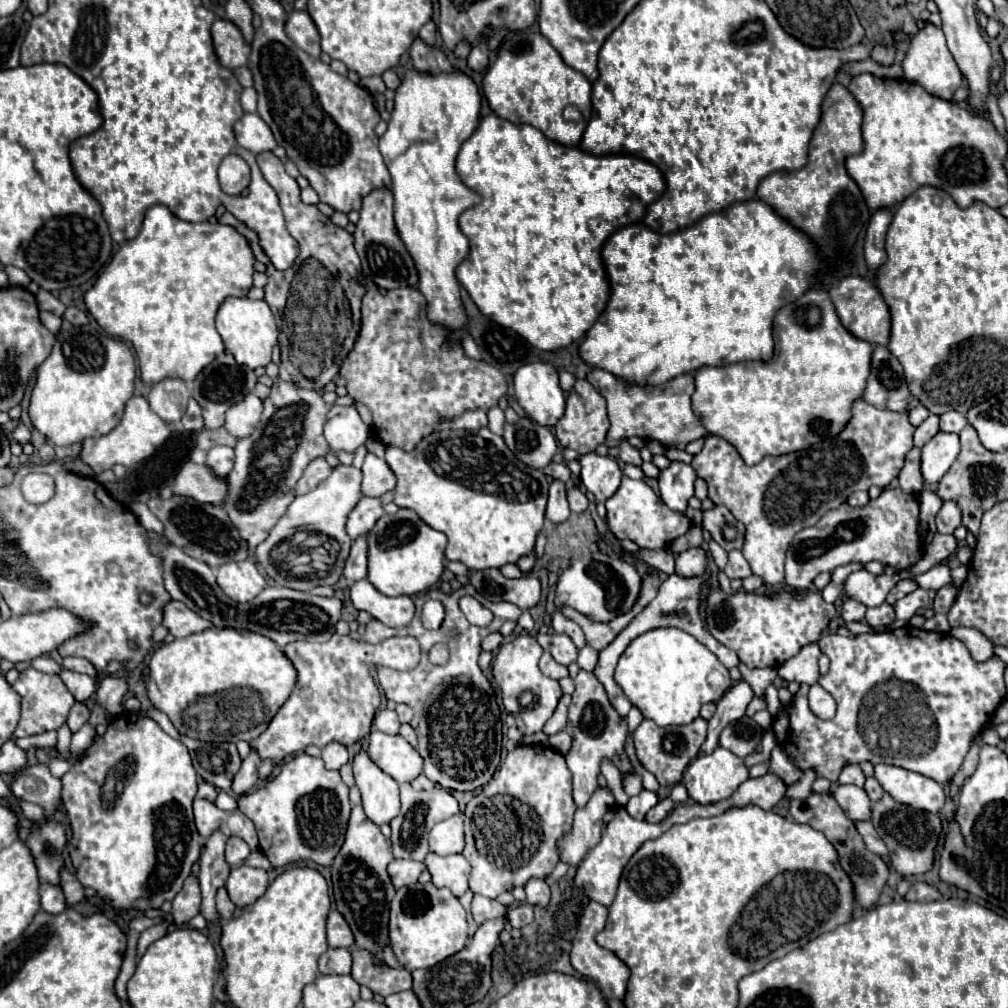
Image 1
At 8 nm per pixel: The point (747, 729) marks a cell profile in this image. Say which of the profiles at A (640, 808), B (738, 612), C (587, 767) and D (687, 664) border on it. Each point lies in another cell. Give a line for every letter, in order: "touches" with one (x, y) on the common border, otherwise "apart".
A: apart
B: apart
C: apart
D: apart

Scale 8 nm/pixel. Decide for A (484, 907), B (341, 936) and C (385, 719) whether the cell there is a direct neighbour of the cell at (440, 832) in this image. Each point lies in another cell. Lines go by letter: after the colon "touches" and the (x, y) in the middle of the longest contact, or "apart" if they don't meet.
A: apart
B: apart
C: apart

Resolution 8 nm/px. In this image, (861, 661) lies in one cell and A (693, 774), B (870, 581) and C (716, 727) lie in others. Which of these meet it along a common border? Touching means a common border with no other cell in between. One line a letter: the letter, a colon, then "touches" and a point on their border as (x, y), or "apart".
A: apart
B: apart
C: apart

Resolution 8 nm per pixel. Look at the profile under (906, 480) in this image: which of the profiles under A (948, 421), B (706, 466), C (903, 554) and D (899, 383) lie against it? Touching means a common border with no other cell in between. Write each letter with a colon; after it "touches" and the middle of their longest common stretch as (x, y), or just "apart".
A: apart
B: touches (903, 462)
C: touches (904, 491)
D: apart

